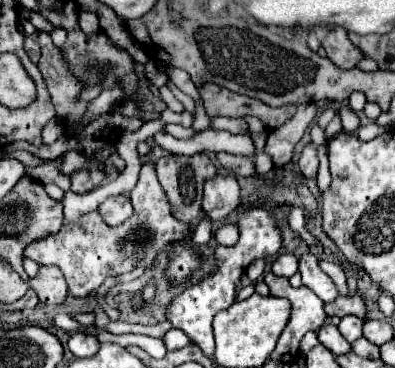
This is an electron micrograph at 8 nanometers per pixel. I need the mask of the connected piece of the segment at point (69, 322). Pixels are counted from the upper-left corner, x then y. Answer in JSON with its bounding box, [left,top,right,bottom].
[53,313,81,333]

